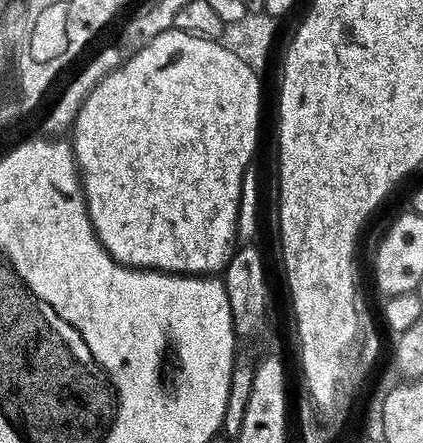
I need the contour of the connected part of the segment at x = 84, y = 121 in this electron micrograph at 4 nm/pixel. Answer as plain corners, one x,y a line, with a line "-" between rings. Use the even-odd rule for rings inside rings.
171,27
154,38
135,56
123,59
114,72
108,74
87,96
78,116
72,125
72,147
74,149
74,158
78,161
78,171
82,181
82,190
86,197
86,212
90,215
90,225
94,228
94,234
99,242
106,247
106,253
118,264
125,264
127,268
141,268
143,270
153,270
155,272
168,272
171,274
214,274
226,267
227,260
230,259
232,249
235,247
234,231
240,227
238,218
238,204
242,200
242,179
248,175
246,168
250,164
250,159
254,156
254,151
258,148
258,115
262,112
262,84
259,73
253,72
244,62
236,58
235,54
229,53
217,39
207,39
204,35
195,34
191,31
182,31
176,27

